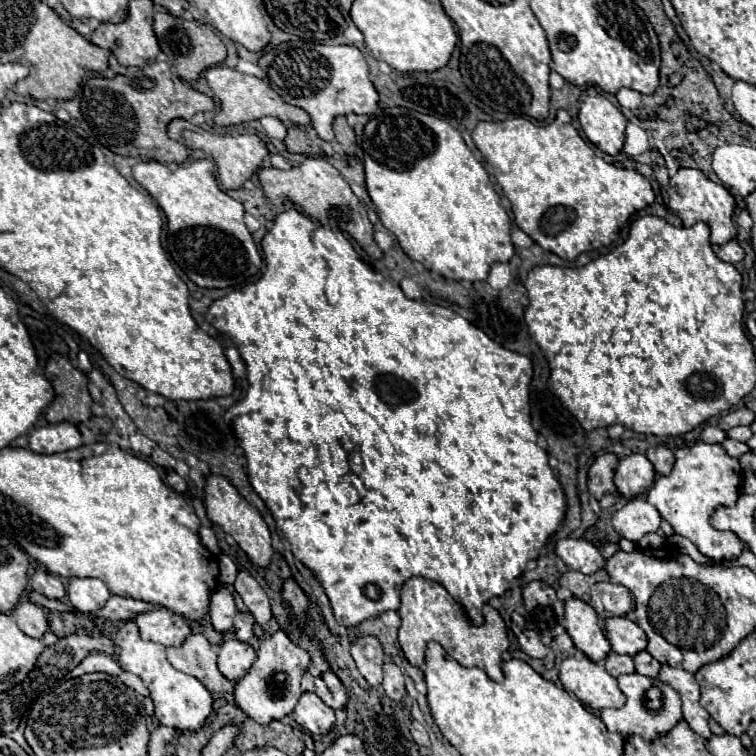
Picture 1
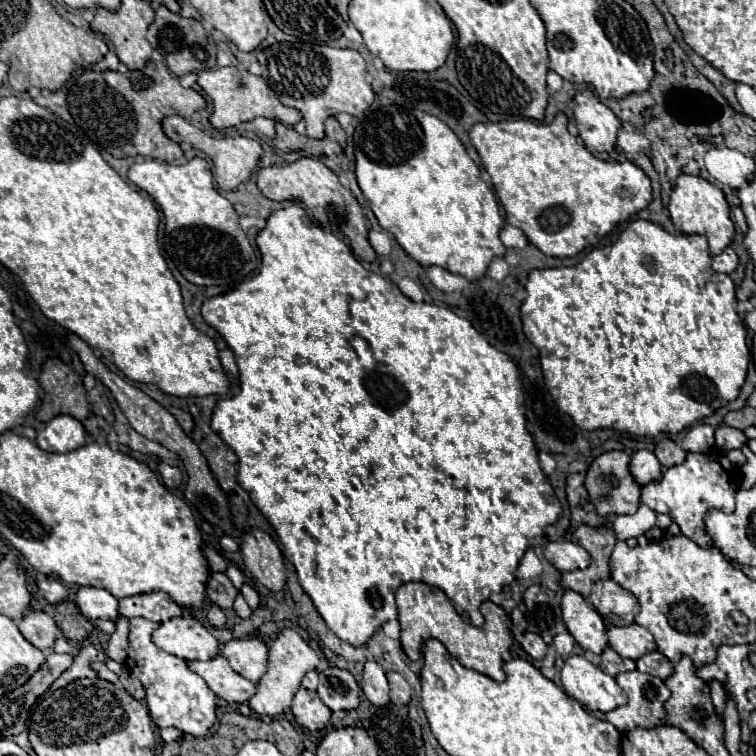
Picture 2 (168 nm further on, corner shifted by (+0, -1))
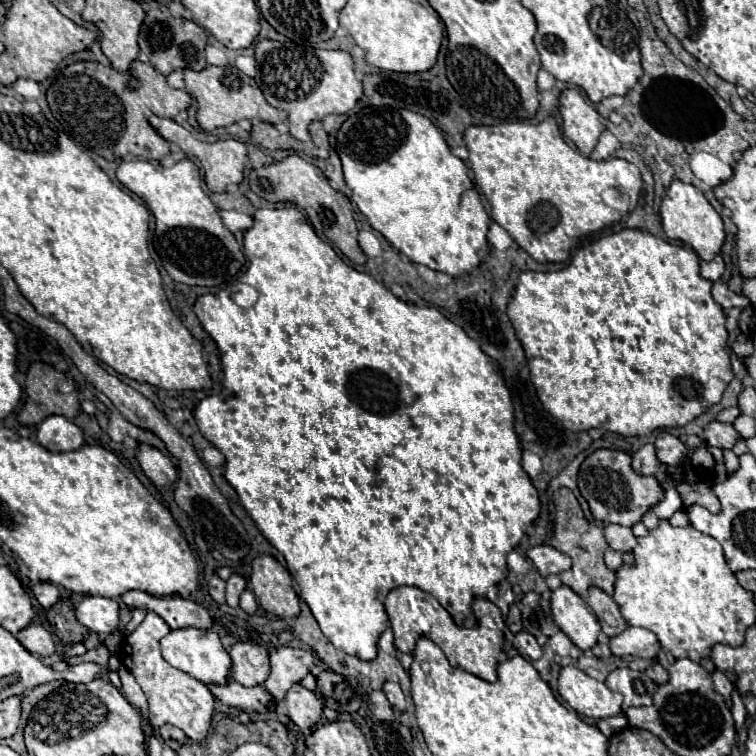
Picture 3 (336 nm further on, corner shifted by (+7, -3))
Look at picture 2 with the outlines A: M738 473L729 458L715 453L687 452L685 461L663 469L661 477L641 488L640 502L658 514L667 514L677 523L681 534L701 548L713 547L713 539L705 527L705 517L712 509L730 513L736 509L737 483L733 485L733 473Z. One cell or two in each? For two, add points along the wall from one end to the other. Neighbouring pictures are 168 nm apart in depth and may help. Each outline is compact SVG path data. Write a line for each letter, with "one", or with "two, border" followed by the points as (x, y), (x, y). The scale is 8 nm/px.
A: one

